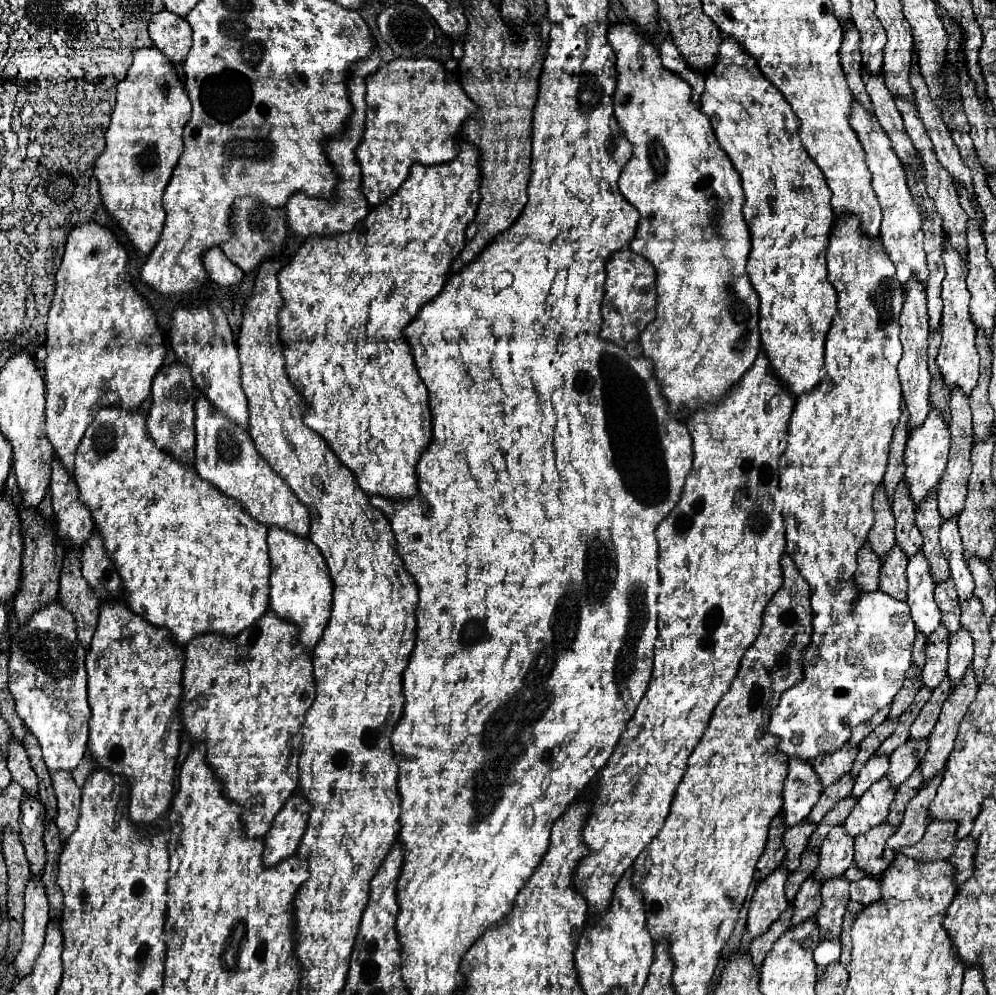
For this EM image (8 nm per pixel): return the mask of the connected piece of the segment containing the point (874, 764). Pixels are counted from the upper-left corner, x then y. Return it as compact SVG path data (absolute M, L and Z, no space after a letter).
M874 754L874 756L866 762L866 766L860 770L852 794L854 794L856 798L860 798L860 796L862 796L874 782L878 782L878 780L888 772L888 766L890 766L888 756Z

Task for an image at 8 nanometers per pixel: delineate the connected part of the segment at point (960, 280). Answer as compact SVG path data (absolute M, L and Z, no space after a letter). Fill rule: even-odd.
M944 242L944 250L942 250L942 258L946 264L946 278L942 282L942 300L944 300L944 312L942 312L942 346L940 346L940 354L936 358L944 384L952 390L952 388L962 388L964 394L970 394L976 386L978 380L978 366L980 366L980 356L976 352L976 344L974 344L974 334L976 334L976 326L970 318L970 292L966 288L966 274L968 274L968 266L962 260L960 252L950 244Z

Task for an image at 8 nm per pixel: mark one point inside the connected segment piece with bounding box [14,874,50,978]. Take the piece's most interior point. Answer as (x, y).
(36, 917)

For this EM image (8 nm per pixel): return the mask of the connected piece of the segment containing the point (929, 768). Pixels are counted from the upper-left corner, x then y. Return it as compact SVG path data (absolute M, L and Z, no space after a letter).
M970 666L966 670L966 674L962 676L960 684L950 692L950 696L942 704L940 718L930 734L930 748L928 748L928 754L922 762L924 782L932 780L938 774L938 770L944 768L948 754L954 748L954 740L956 740L960 722L962 722L964 714L968 712L970 702L976 696L976 688L978 688L976 674L974 674L974 668Z

